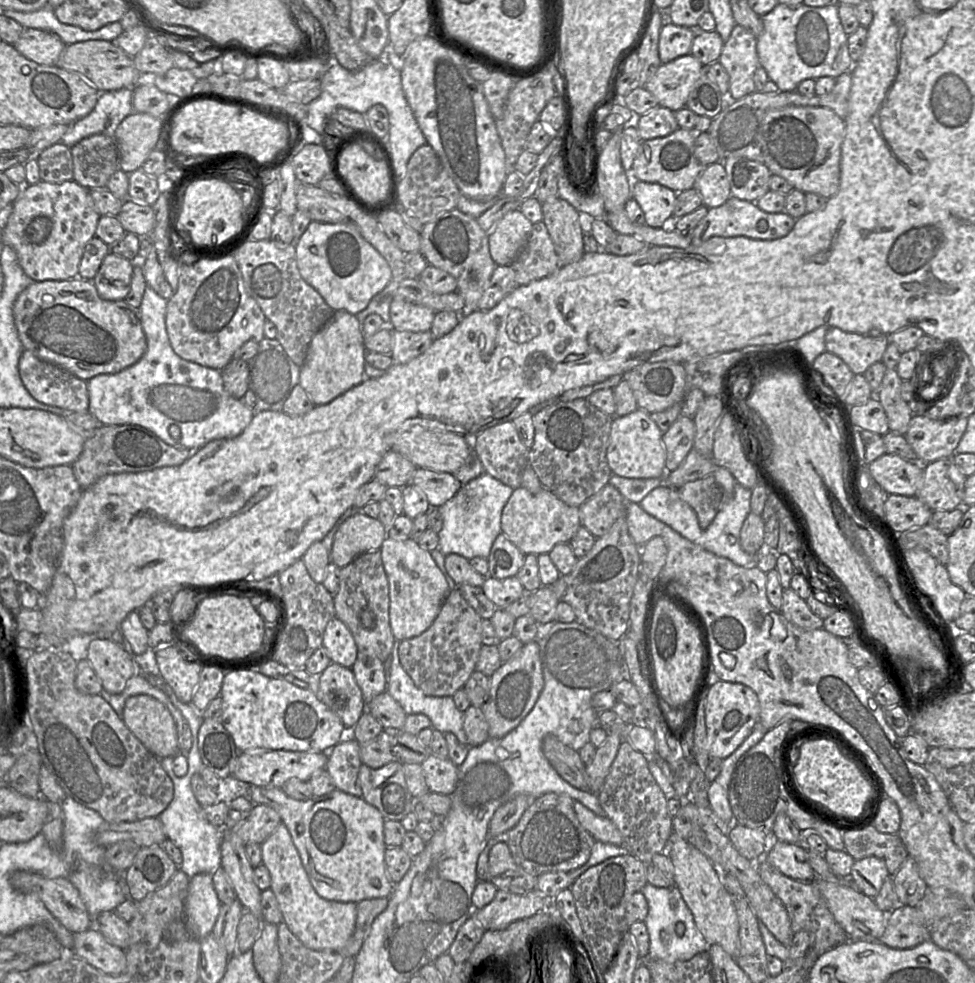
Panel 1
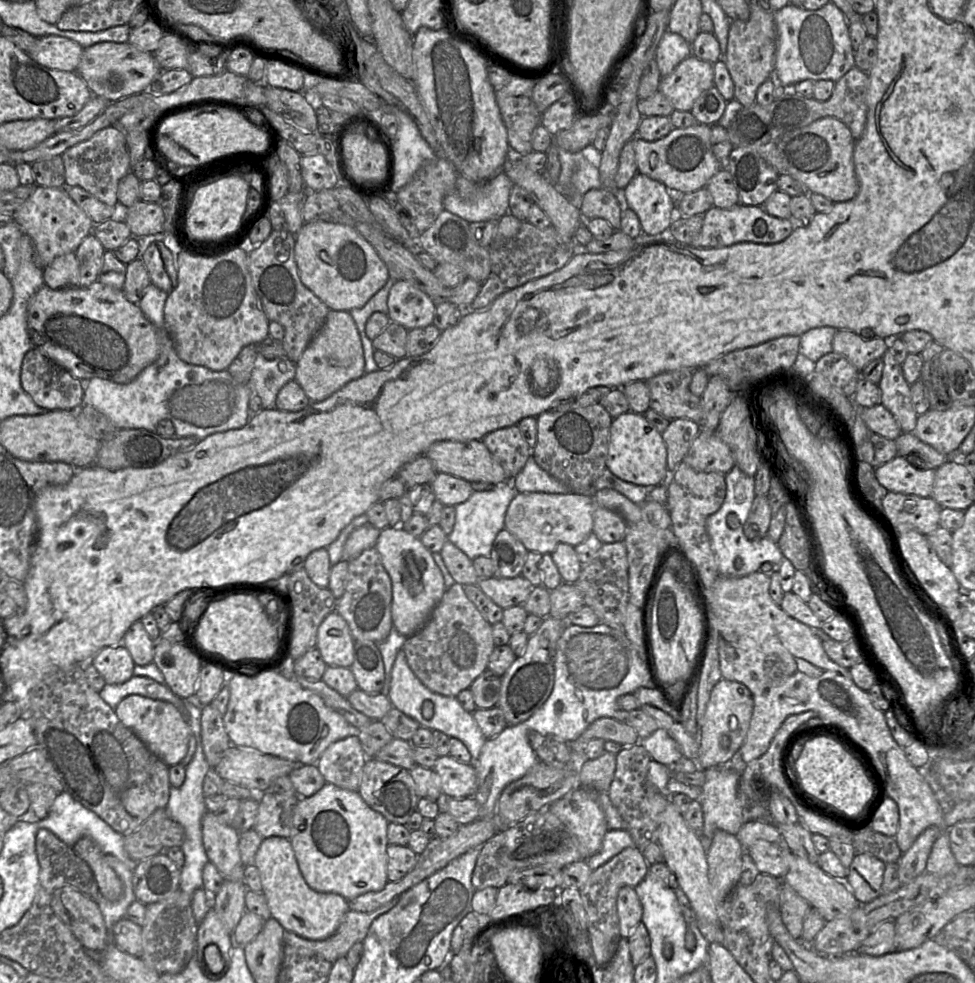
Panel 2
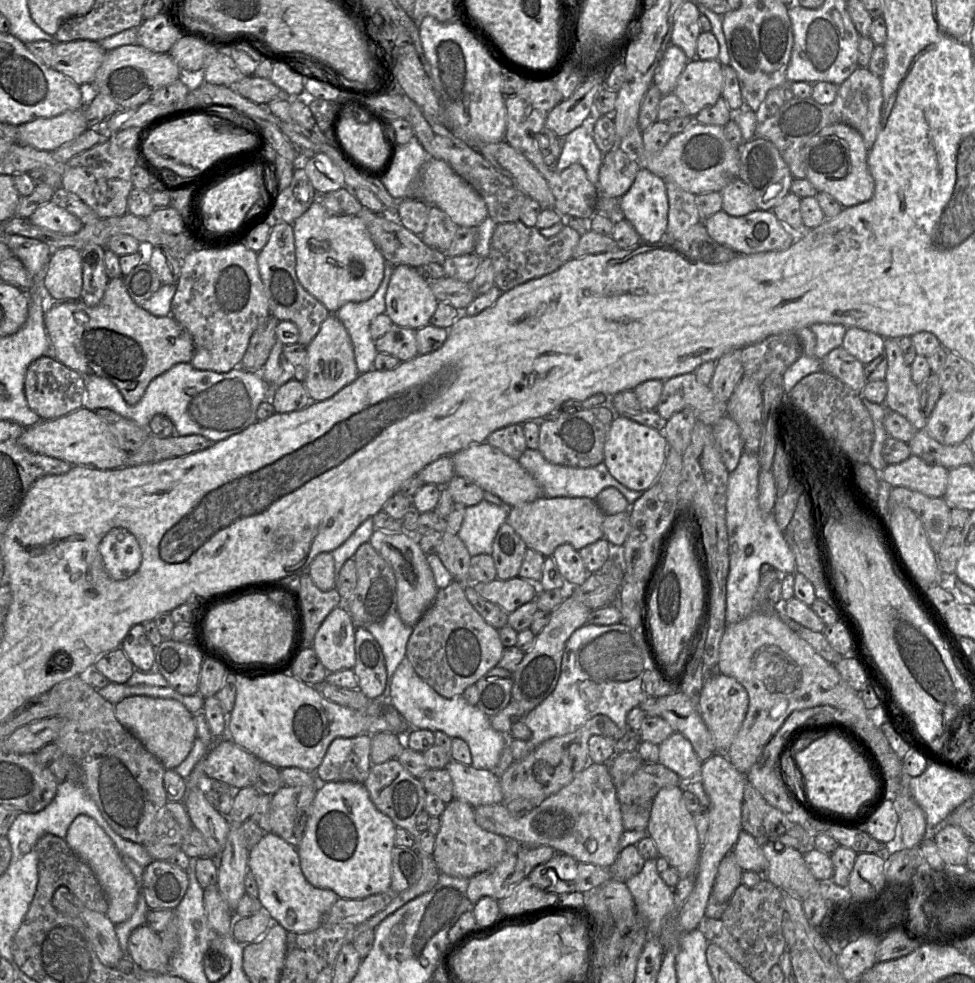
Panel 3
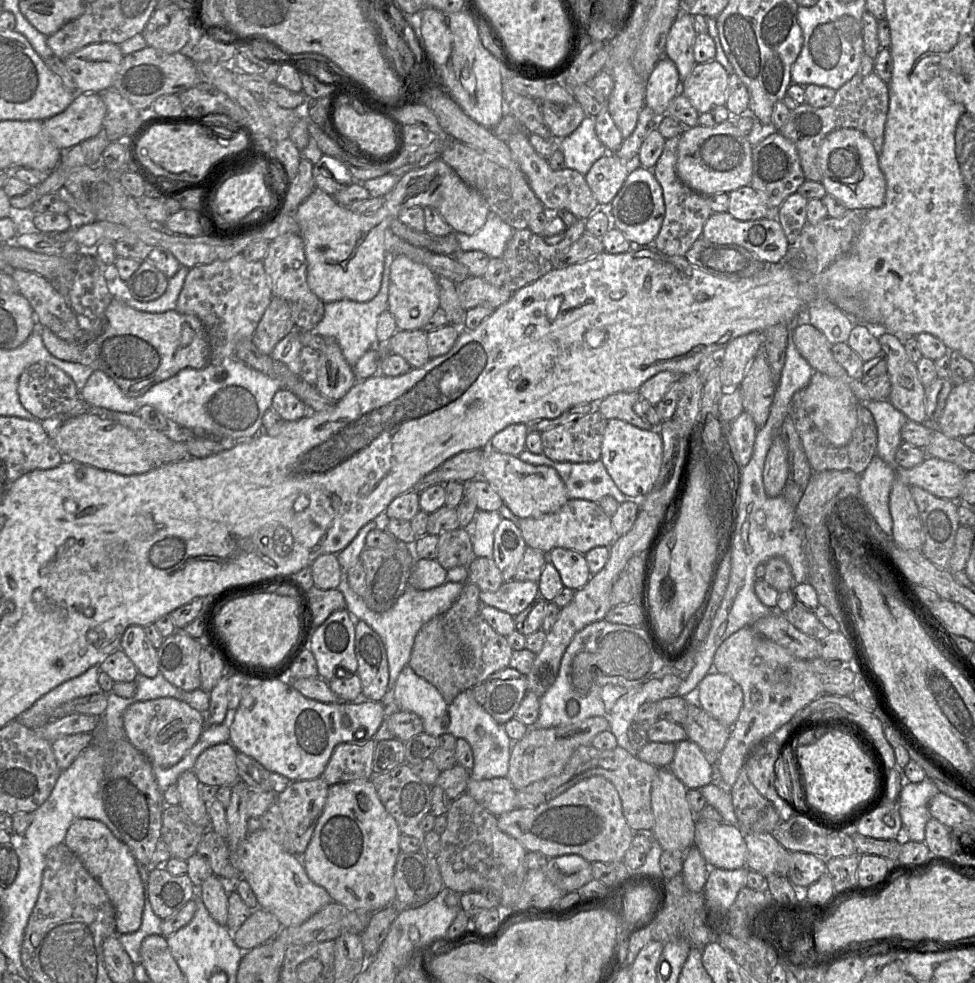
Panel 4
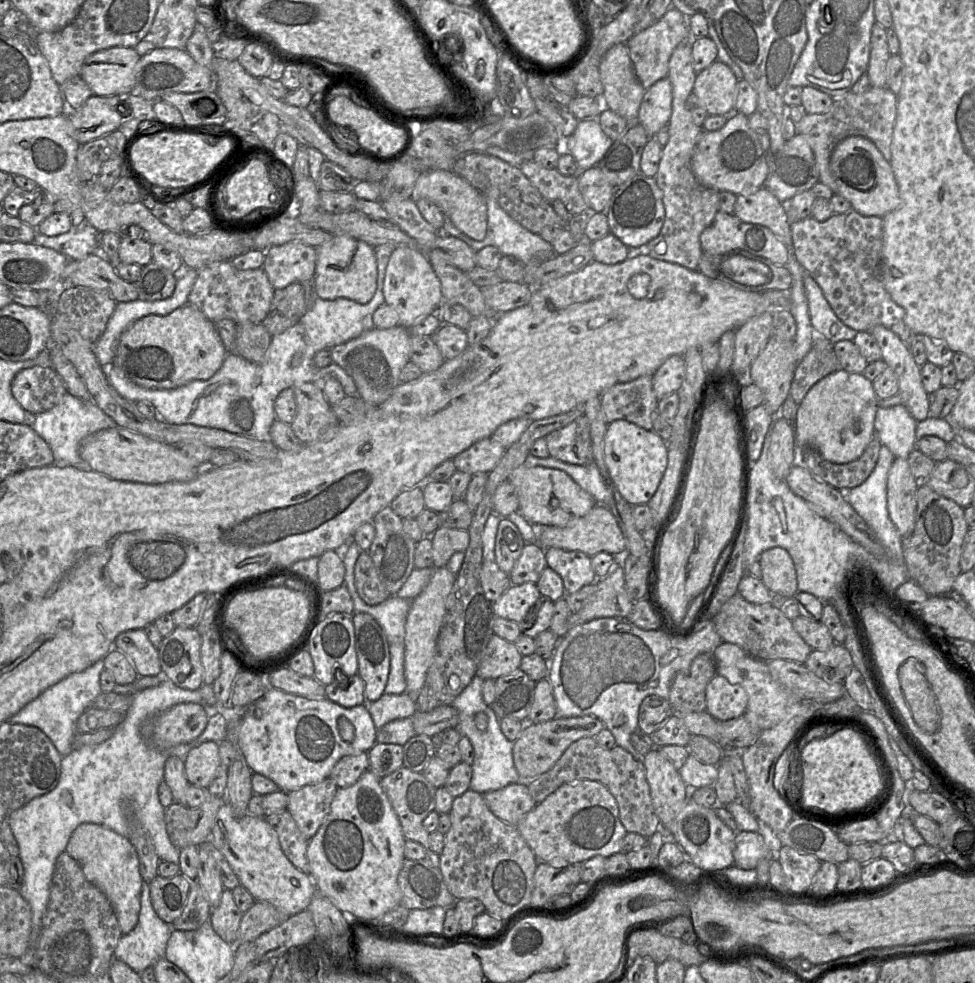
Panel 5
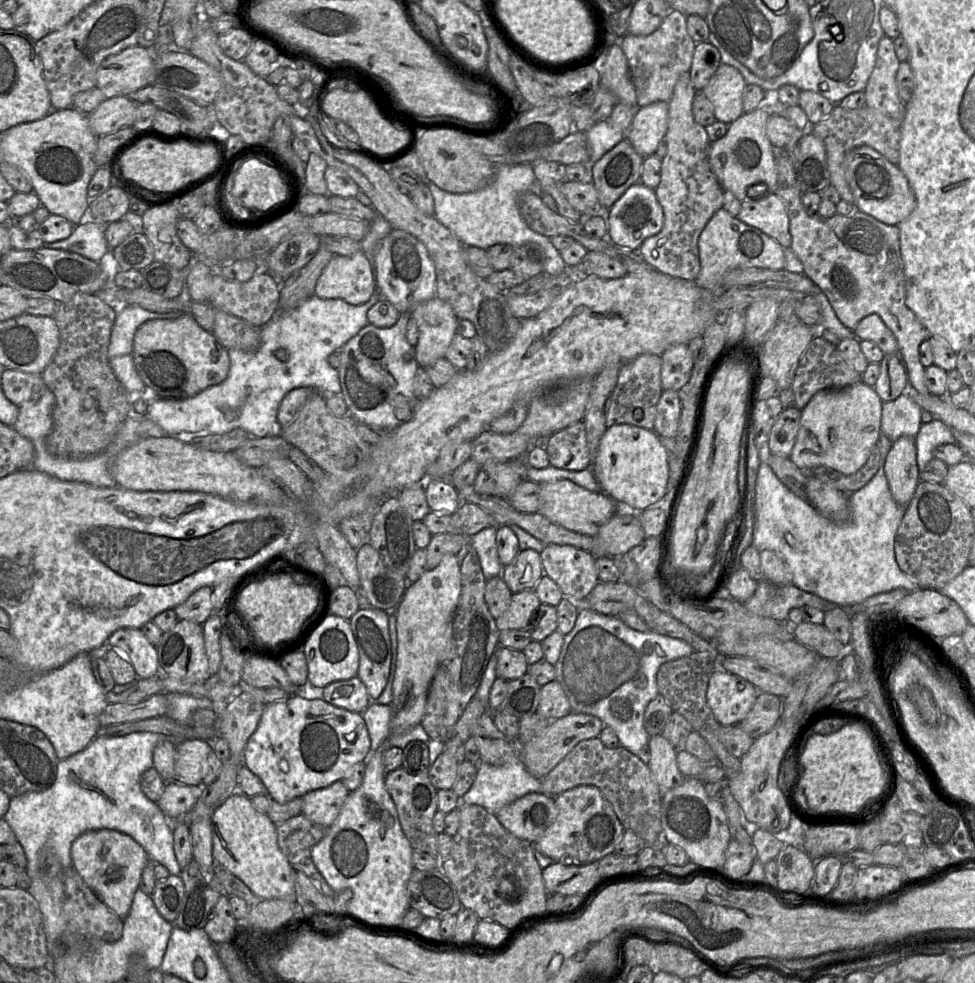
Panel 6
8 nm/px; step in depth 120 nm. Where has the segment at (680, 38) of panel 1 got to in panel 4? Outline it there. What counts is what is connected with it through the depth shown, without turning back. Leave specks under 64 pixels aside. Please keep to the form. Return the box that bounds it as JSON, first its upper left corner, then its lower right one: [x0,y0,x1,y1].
[645,56,680,118]

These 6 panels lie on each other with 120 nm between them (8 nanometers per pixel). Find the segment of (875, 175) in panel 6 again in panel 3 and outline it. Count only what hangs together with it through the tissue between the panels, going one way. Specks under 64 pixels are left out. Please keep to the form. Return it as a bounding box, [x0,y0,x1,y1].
[804,123,874,208]

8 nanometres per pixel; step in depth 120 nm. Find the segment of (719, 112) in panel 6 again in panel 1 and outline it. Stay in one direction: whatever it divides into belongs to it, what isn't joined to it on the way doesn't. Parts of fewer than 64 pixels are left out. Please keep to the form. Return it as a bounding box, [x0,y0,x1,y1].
[644,54,706,111]

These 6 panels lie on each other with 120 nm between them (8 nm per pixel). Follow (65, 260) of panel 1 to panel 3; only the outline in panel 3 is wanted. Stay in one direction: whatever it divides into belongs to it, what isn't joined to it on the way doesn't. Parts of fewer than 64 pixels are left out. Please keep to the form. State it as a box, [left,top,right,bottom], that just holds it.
[29,201,83,235]

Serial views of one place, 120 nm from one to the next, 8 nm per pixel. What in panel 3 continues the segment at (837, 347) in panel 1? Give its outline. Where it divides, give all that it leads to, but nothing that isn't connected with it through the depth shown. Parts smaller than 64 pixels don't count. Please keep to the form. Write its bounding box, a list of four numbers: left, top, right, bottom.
[842,327,884,365]

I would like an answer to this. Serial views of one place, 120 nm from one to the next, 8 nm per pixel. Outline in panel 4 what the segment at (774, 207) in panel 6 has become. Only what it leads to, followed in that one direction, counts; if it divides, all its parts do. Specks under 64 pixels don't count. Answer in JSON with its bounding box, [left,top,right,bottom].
[728,186,777,221]

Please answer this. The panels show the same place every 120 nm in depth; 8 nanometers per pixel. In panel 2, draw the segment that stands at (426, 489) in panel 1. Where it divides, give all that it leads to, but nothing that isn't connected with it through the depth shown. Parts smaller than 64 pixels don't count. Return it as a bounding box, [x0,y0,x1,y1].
[430,472,474,507]

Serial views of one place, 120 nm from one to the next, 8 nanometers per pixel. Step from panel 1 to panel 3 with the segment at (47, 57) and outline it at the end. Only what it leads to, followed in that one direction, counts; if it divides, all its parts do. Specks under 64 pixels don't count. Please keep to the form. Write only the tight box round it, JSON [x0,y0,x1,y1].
[51,40,106,84]

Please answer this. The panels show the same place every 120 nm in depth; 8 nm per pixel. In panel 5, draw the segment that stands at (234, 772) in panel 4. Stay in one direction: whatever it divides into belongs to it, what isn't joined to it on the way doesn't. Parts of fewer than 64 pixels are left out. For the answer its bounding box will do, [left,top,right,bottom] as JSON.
[184,741,221,789]

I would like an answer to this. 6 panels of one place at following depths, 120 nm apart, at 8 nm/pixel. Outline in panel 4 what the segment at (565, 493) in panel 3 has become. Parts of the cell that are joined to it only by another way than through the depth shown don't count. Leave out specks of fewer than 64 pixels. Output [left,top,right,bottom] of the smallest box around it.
[518,449,633,504]

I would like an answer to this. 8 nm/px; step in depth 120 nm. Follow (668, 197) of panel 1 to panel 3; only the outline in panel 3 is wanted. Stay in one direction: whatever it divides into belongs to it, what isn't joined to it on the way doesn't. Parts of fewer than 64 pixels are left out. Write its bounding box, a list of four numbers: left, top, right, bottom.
[619,168,668,242]

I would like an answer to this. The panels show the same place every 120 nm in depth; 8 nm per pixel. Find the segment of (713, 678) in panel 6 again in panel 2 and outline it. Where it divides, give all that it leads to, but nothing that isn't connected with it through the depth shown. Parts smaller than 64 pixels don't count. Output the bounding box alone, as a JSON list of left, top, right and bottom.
[698,679,753,769]

